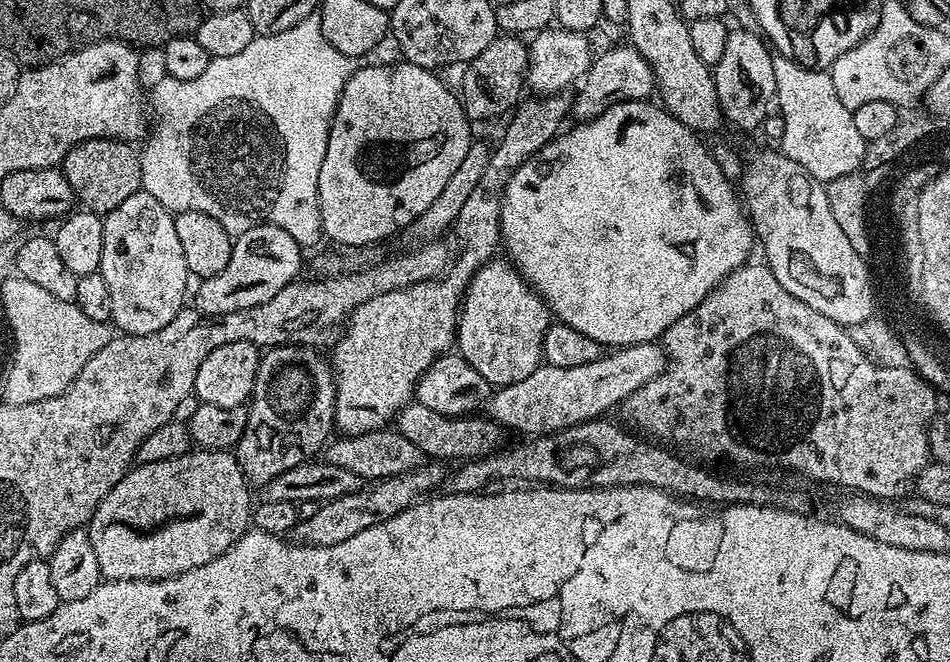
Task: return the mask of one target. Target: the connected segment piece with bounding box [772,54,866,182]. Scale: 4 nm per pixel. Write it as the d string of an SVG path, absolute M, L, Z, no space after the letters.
M779 54L773 55L772 61L776 83L775 99L781 96L804 96L804 108L796 104L796 108L788 108L788 112L778 112L783 120L787 116L796 116L796 134L786 134L786 138L781 138L778 141L779 151L794 158L802 170L821 182L842 178L857 171L864 162L866 141L854 127L851 111L842 106L841 99L834 92L830 72L819 68L803 68L801 64Z

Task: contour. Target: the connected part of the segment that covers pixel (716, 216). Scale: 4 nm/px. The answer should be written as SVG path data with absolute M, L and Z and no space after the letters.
M627 100L610 106L593 120L586 120L561 131L556 139L551 140L542 150L538 150L531 160L522 162L518 170L508 179L504 187L504 205L500 211L500 230L502 248L507 259L516 265L521 276L544 297L551 315L566 326L594 338L602 346L613 349L626 348L630 344L651 344L659 341L682 314L690 314L706 294L710 294L736 268L749 263L754 248L752 221L742 214L742 204L738 199L733 181L723 176L722 170L713 156L713 149L704 145L699 135L687 128L672 116L659 103L648 100Z

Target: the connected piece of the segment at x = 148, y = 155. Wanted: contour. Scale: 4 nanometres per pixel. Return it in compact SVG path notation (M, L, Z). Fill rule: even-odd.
M313 14L307 16L298 26L290 30L282 30L282 34L256 35L250 46L242 50L242 54L230 54L230 58L211 57L205 72L198 74L198 78L179 80L173 76L164 76L150 89L150 104L151 107L152 104L156 107L156 125L153 128L151 125L150 135L143 141L144 148L142 147L140 152L143 191L158 198L158 202L162 202L167 212L175 214L186 210L202 210L202 214L210 214L210 218L218 218L218 222L222 222L226 231L233 234L245 232L259 224L273 224L286 230L286 234L290 234L290 238L294 238L294 242L302 246L318 243L324 236L318 202L318 174L322 171L322 158L326 158L326 142L332 125L332 115L336 112L346 82L356 72L357 67L357 57L342 54L342 50L334 50L334 46L326 42L326 34L322 34L319 15Z

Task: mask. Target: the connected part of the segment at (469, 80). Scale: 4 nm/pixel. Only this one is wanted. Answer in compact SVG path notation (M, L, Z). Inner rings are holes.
M507 34L497 35L486 50L469 61L463 69L464 81L458 87L462 97L464 113L469 121L492 120L495 116L507 117L522 99L528 75L528 44L521 37Z

